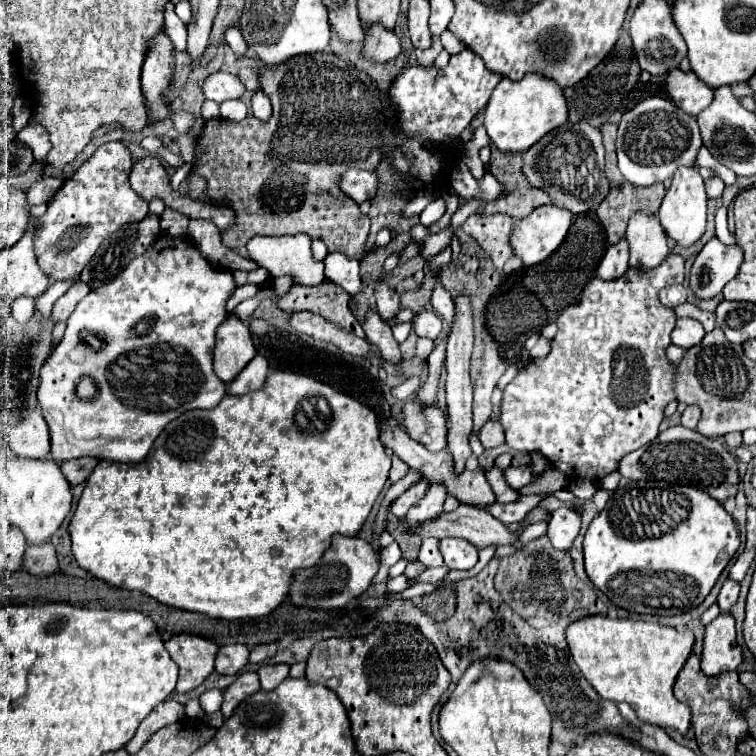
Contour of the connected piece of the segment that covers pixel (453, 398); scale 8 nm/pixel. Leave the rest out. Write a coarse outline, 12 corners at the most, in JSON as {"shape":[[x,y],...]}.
{"shape":[[454,299],[446,345],[448,449],[456,471],[470,457],[472,301]]}

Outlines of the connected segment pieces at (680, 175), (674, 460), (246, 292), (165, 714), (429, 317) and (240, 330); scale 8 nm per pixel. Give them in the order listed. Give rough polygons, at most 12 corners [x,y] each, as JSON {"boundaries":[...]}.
{"boundaries":[[[680,167],[658,217],[688,247],[706,229],[706,191],[696,167]],[[682,425],[628,453],[622,477],[684,483],[724,503],[738,461]],[[256,285],[236,287],[228,299],[228,313],[234,311],[238,303],[256,295]],[[162,701],[124,745],[128,753],[162,727],[184,719],[184,705]],[[422,309],[412,317],[418,337],[440,337],[442,321],[436,313]],[[238,317],[216,329],[214,373],[230,383],[256,355]]]}

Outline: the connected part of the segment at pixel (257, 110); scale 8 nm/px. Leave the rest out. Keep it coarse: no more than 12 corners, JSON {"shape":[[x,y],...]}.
{"shape":[[264,91],[252,97],[252,113],[262,121],[270,119],[272,105]]}

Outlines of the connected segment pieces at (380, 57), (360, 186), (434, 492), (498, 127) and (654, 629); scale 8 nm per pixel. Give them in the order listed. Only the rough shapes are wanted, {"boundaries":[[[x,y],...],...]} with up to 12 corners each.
{"boundaries":[[[380,25],[366,27],[362,57],[386,63],[400,39]],[[348,169],[340,189],[356,203],[376,195],[376,173]],[[432,483],[426,495],[410,507],[406,519],[424,523],[442,511],[444,487]],[[544,75],[502,79],[484,111],[500,151],[526,151],[566,123]],[[588,615],[566,627],[602,699],[686,733],[694,633]]]}

